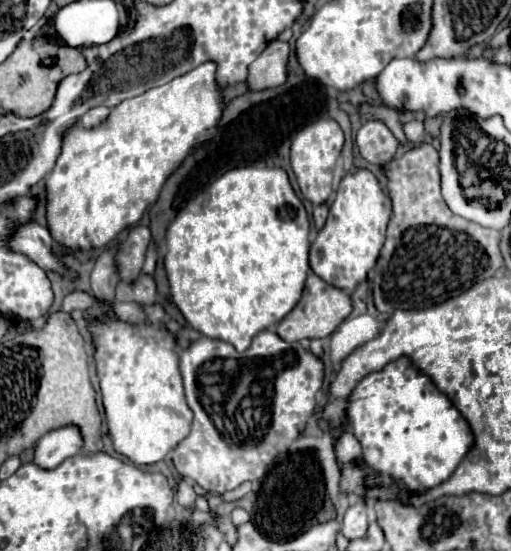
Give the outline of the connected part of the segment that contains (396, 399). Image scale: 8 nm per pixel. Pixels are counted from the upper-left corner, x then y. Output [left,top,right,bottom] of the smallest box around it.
[344,357,474,493]

